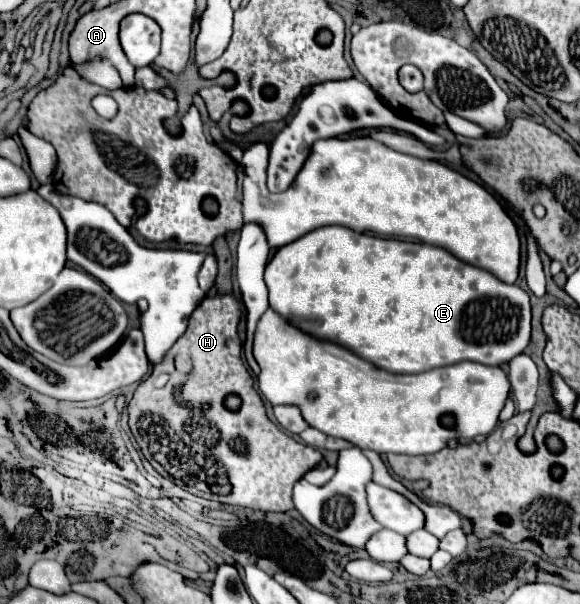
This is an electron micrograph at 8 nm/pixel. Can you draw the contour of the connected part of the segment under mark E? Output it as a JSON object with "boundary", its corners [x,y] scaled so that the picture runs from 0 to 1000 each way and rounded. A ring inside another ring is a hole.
{"boundary":[[[571,373],[550,376],[484,409],[457,445],[464,505],[526,551],[584,568],[619,591],[674,618],[729,618],[791,598],[867,604],[902,584],[916,555],[912,488],[860,465],[850,452],[798,435],[774,416],[688,396],[657,396]],[[860,535],[864,545],[836,548],[822,538]]]}

